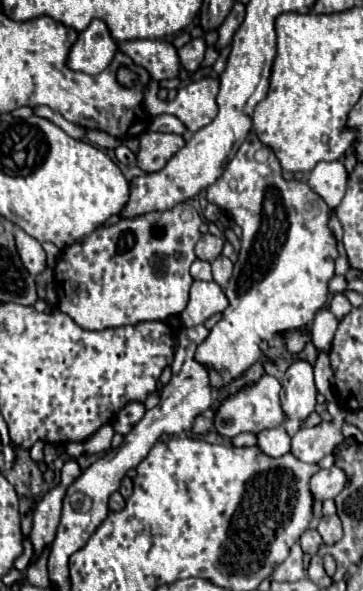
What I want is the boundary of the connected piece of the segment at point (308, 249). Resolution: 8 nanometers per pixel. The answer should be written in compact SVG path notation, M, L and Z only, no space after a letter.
M254 132L248 134L236 156L226 166L224 174L206 190L208 202L216 204L224 212L230 212L234 222L242 228L242 248L238 254L238 262L234 264L234 274L224 290L228 298L228 308L222 312L222 318L210 328L210 334L196 348L194 360L208 368L208 380L212 388L212 398L232 386L232 382L256 364L262 356L260 342L270 340L276 334L298 330L302 334L310 334L312 320L320 308L324 308L328 300L328 284L334 278L334 260L338 258L336 236L328 228L332 208L312 192L312 188L304 182L284 180L280 162L264 146Z

